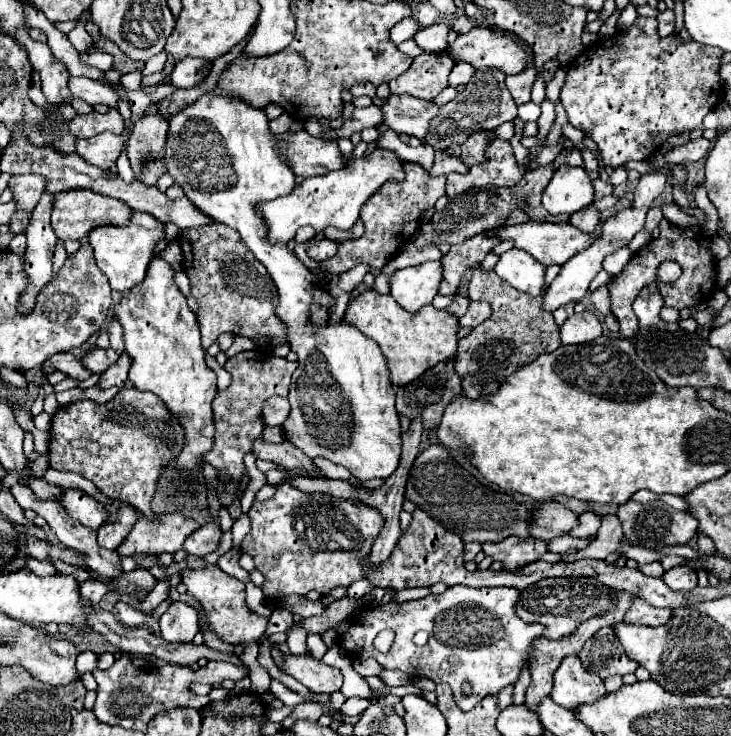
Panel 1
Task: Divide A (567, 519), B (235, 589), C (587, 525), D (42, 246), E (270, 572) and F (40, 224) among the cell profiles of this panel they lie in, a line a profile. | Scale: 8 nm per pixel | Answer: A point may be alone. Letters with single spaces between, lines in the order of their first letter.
A
B
C
D F
E

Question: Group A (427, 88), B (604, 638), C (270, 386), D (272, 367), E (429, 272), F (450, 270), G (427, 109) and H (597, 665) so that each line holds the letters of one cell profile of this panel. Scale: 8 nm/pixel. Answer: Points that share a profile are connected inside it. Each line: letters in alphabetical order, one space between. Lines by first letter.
A
B H
C D
E
F
G

